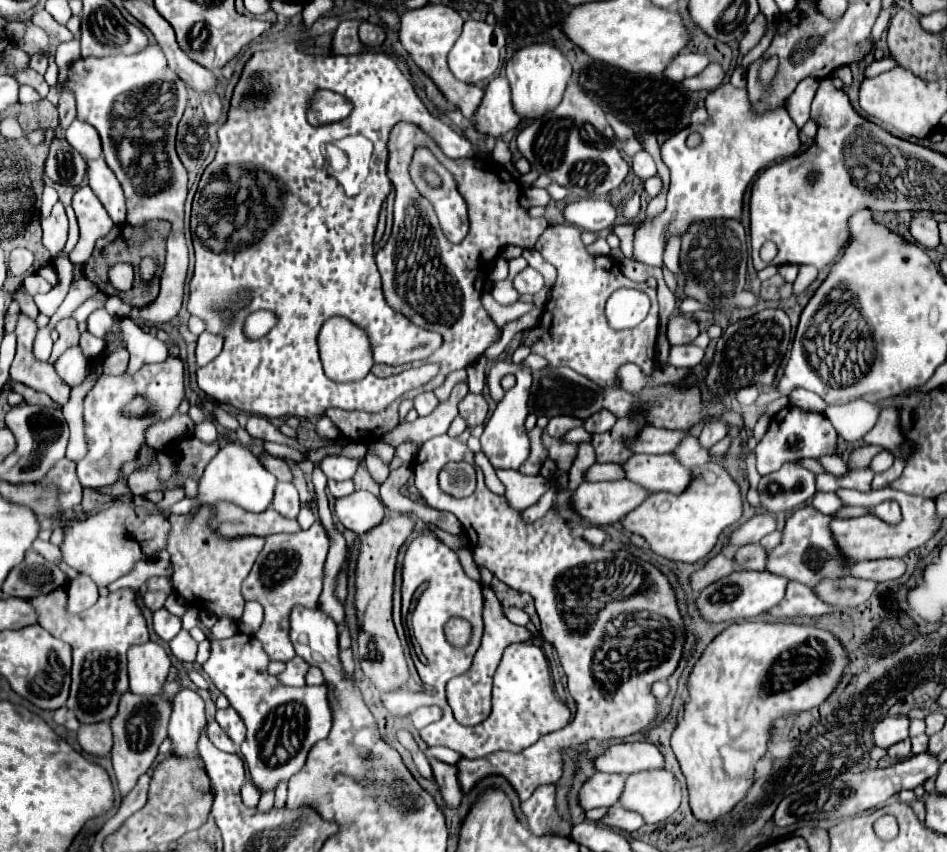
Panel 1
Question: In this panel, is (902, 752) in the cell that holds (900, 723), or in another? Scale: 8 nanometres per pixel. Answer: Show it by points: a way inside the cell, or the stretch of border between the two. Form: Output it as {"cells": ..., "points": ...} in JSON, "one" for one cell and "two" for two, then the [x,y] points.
{"cells":"two","points":[[886,751],[891,746],[894,746],[895,744],[901,742],[901,740],[910,739]]}

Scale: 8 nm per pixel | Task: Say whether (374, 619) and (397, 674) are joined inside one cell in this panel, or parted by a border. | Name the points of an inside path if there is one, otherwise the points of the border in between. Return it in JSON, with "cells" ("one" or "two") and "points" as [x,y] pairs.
{"cells":"one","points":[[390,644]]}

